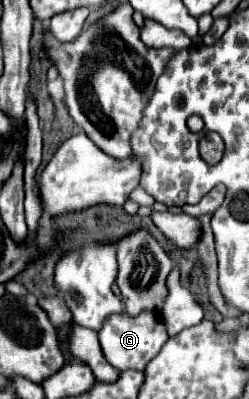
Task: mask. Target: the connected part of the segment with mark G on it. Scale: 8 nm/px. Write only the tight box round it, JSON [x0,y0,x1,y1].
[99,312,169,370]

